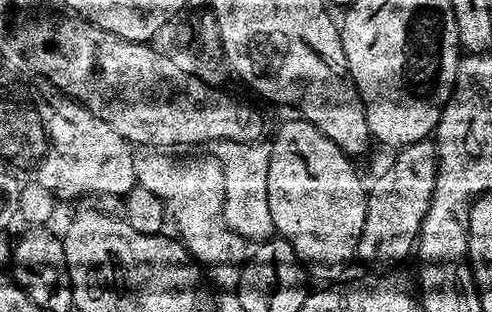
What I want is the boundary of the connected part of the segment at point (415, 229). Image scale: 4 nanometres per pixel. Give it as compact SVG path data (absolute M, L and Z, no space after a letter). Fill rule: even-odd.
M432 138L400 148L393 164L368 188L367 221L357 246L357 259L365 263L401 263L414 254L423 217L433 200L437 176L437 145Z

